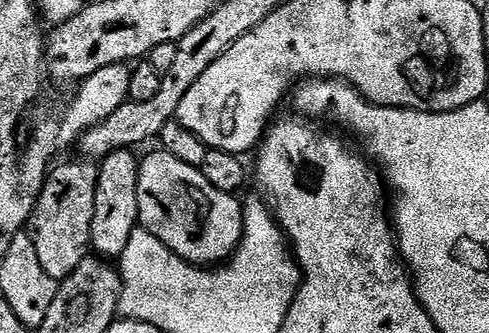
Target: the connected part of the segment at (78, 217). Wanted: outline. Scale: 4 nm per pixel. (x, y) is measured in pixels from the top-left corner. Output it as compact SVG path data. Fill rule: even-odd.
M86 158L77 159L70 160L67 164L55 163L51 167L28 225L32 242L36 242L36 255L40 258L40 263L44 265L45 272L59 282L68 279L91 251L92 210L96 206L98 164Z

